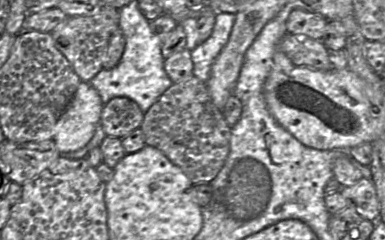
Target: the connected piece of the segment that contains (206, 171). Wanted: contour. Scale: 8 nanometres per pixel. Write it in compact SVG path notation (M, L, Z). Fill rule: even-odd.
M195 76L173 83L145 113L141 130L146 145L166 155L194 185L214 180L230 151L232 127L214 104L207 84Z

